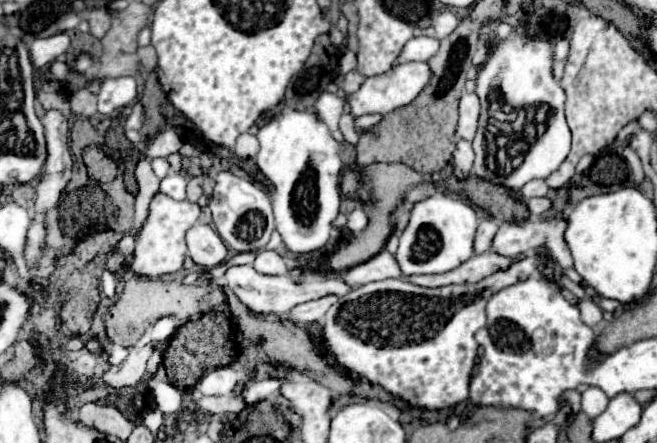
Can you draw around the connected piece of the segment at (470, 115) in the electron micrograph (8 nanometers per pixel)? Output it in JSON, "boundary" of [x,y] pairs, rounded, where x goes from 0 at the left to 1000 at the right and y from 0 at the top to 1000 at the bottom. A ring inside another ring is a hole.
{"boundary":[[[705,212],[699,235],[699,280],[696,280],[696,312],[720,316],[729,271],[729,221],[726,212]]]}

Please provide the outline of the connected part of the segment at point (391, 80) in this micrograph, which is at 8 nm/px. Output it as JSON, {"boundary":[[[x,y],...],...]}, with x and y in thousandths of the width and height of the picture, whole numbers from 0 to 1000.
{"boundary":[[[616,140],[586,167],[577,167],[577,172],[565,172],[553,185],[553,194],[534,212],[534,226],[531,226],[531,244],[534,244],[534,257],[537,262],[549,262],[549,257],[592,257],[610,239],[619,239],[626,235],[635,212],[650,194],[653,176],[656,176],[656,158],[653,158],[653,144],[650,140]]]}

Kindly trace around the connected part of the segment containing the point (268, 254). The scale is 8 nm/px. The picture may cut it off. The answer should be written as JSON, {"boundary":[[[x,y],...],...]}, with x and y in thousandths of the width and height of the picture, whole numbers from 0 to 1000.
{"boundary":[[[397,560],[388,573],[385,605],[397,619],[437,619],[440,614],[434,582],[425,578],[419,564],[406,564],[406,560]]]}

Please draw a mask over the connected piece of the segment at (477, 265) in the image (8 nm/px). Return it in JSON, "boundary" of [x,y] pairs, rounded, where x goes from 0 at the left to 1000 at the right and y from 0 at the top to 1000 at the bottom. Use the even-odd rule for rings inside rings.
{"boundary":[[[738,569],[732,578],[717,578],[711,591],[705,591],[699,605],[677,614],[677,619],[659,619],[659,623],[626,623],[623,637],[647,650],[668,650],[680,641],[720,641],[732,637],[732,628],[741,628],[744,619],[753,619],[756,609],[772,609],[784,587],[799,582],[799,573],[790,573],[787,582],[775,582],[766,573]]]}

